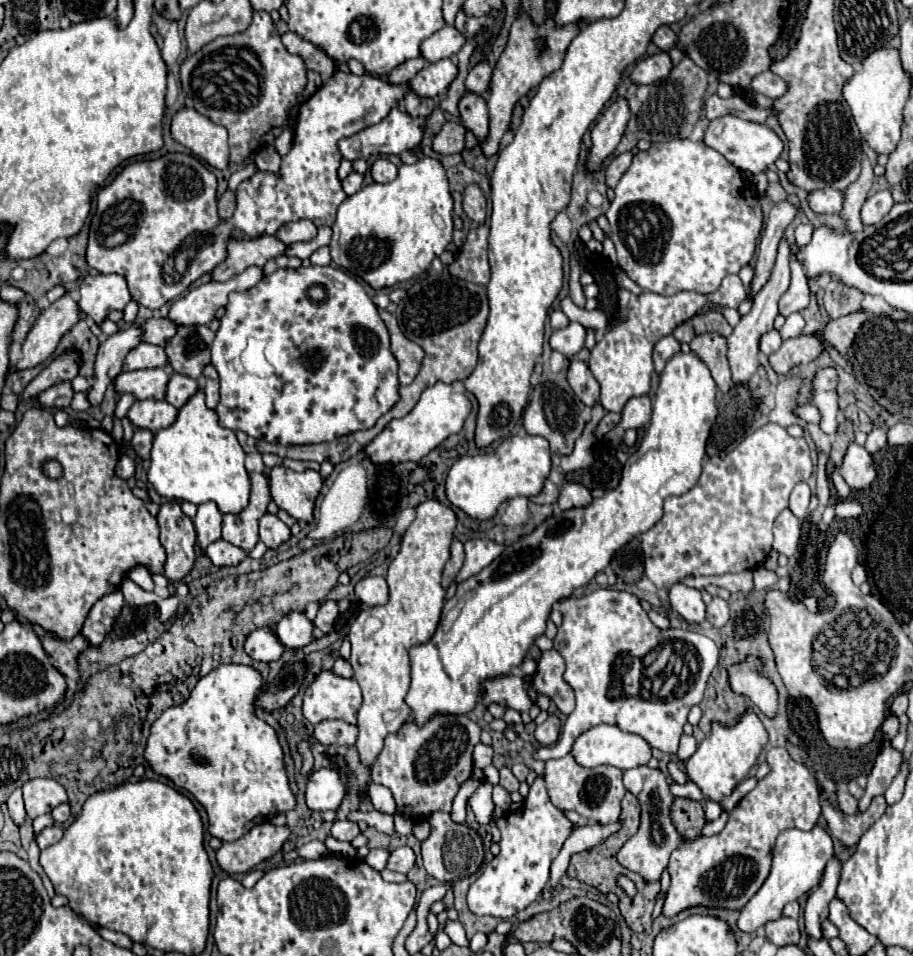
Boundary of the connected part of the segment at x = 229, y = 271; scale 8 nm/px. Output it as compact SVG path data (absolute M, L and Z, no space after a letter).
M260 236L260 240L232 240L228 246L228 258L214 268L214 280L228 280L248 266L264 266L270 258L278 258L286 252L288 244L276 236Z

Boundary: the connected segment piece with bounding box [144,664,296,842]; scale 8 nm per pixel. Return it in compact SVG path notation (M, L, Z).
M242 664L218 666L196 684L190 698L184 704L168 708L152 724L144 748L144 758L150 764L150 768L158 776L168 778L176 788L194 794L194 798L208 812L208 832L228 842L240 838L252 826L268 822L278 814L286 814L296 806L296 796L288 786L284 752L278 734L270 724L264 724L264 720L260 720L254 712L254 702L260 690L262 676L256 668Z

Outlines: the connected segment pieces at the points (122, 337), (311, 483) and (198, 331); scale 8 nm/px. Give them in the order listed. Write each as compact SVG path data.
M133 325L106 338L106 342L100 342L100 350L94 366L96 374L92 380L92 390L88 392L88 400L92 406L98 406L102 402L104 390L122 372L124 358L128 356L130 350L134 350L142 342L142 335L141 325Z
M276 466L270 470L268 482L272 500L280 510L286 510L296 520L312 522L314 502L322 488L322 476L318 472L294 472L286 466Z
M178 326L176 336L166 344L174 372L198 380L204 366L210 364L212 342L214 332L208 326Z

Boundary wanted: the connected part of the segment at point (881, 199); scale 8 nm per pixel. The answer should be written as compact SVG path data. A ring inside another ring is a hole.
M880 190L874 196L870 196L866 200L866 204L862 206L862 222L864 222L864 226L880 222L880 218L884 214L888 214L888 210L892 206L894 206L894 198L892 198L890 190Z

